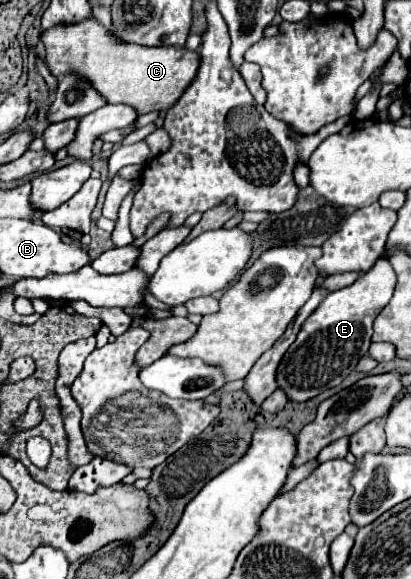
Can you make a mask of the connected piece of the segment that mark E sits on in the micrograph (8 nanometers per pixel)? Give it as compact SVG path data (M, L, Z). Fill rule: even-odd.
M377 261L377 267L361 275L353 285L329 293L323 303L307 317L297 341L287 349L277 367L277 387L289 401L309 401L325 389L337 387L367 353L373 335L373 321L389 303L395 289L395 271L389 261Z

